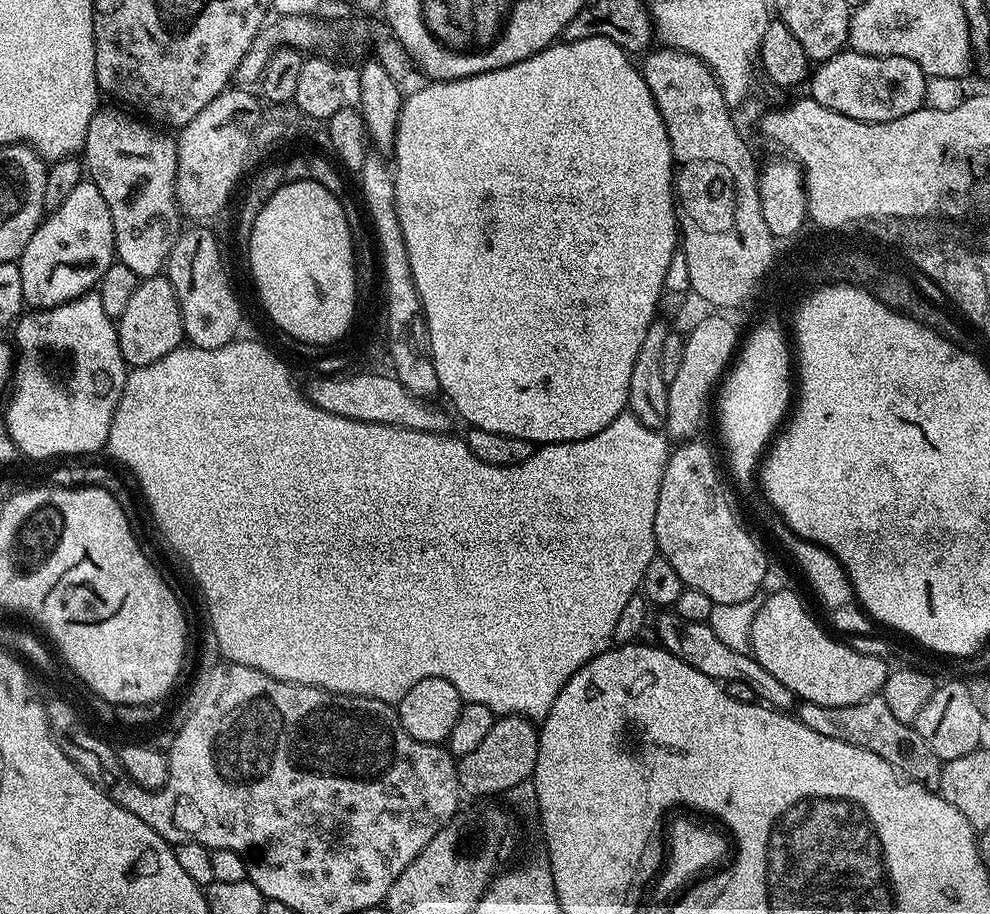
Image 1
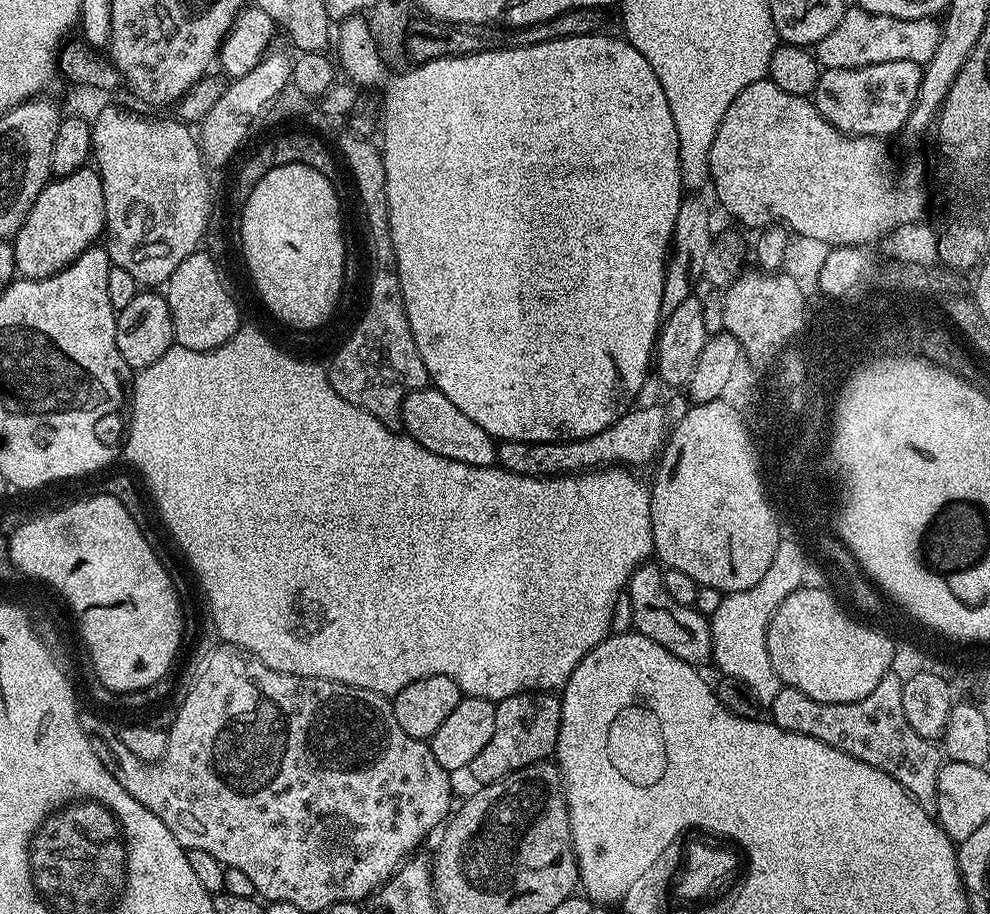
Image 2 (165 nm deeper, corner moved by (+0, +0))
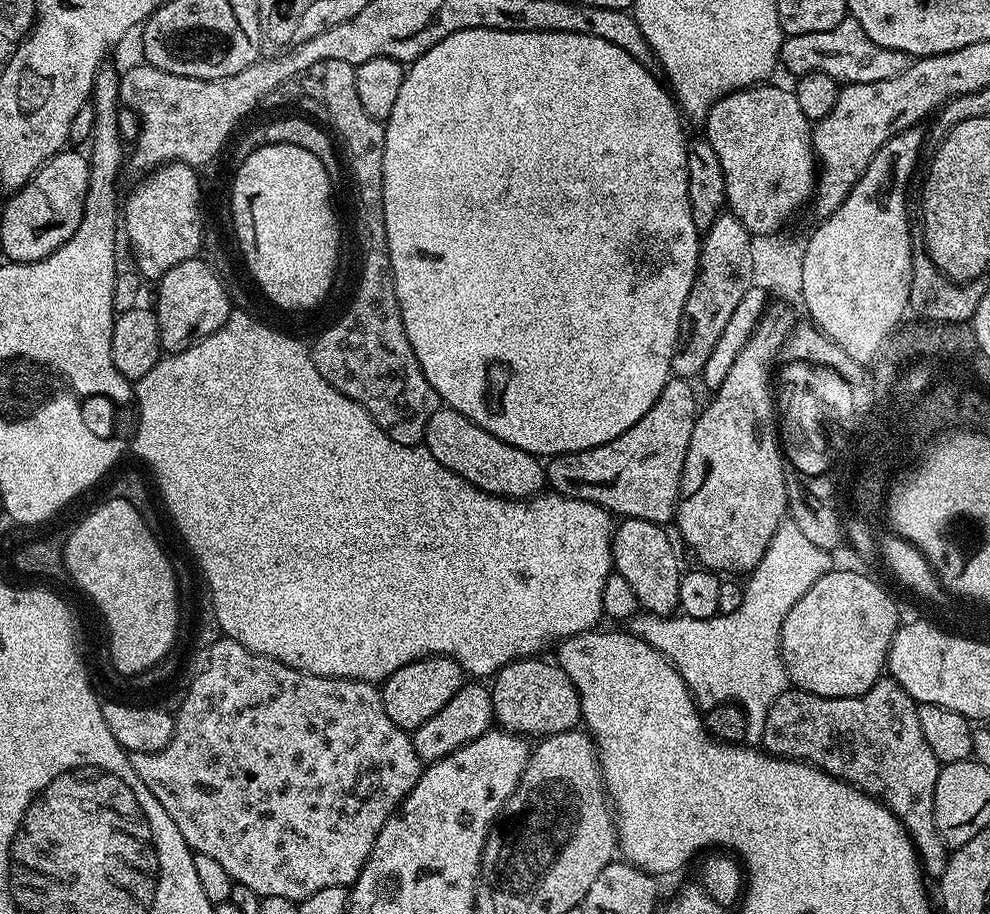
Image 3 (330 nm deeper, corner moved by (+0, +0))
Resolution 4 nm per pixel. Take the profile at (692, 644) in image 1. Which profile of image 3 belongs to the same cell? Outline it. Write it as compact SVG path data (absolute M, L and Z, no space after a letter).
M624 518L615 525L612 534L612 567L615 575L630 582L641 609L655 616L671 616L680 606L678 586L682 567L668 531L667 527L654 522Z

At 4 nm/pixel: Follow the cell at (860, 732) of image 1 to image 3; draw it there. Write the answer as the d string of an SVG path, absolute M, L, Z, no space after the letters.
M882 678L866 694L850 698L826 698L795 686L789 687L766 714L762 744L773 756L812 764L826 774L855 784L867 796L881 800L908 831L923 871L929 877L932 875L932 878L938 878L944 873L950 849L938 830L938 822L934 822L934 786L938 786L938 774L942 765L938 758L934 758L934 750L930 750L930 745L922 734L916 701L910 698L910 694L906 694L906 690L902 690L902 686L898 686L896 680Z

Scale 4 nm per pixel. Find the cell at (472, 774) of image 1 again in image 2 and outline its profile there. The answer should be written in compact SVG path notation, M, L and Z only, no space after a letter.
M519 692L496 704L494 734L489 744L474 757L467 768L477 785L493 784L506 774L514 774L526 766L547 760L556 751L560 729L560 696L550 692Z

